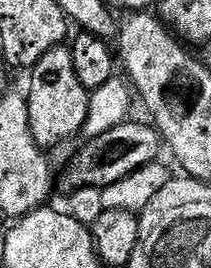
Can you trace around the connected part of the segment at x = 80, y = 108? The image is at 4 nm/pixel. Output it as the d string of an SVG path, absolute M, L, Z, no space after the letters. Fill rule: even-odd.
M59 44L44 53L32 70L33 89L28 90L31 131L42 147L57 145L68 137L82 132L89 115L90 94L77 84L77 71L73 68L73 50Z

